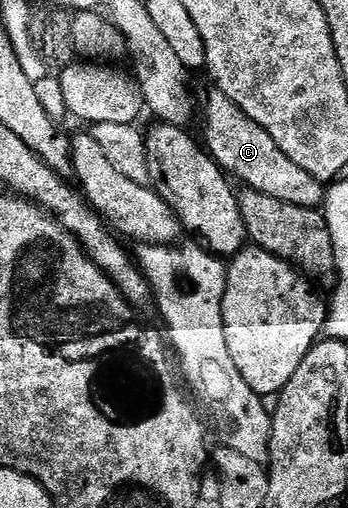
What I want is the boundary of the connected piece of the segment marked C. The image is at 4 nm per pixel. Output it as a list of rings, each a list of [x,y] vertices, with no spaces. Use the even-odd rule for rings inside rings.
[[[211,90],[207,94],[206,105],[200,108],[200,120],[201,116],[201,139],[206,151],[235,181],[243,180],[249,191],[259,192],[268,198],[280,198],[280,202],[292,202],[294,206],[305,208],[323,207],[326,198],[323,181],[312,178],[308,170],[296,166],[296,162],[292,162],[292,158],[276,146],[272,134],[252,122],[252,118],[248,118],[248,114],[244,114],[244,110],[240,110],[240,106],[236,106],[236,102],[232,102],[223,92]]]

